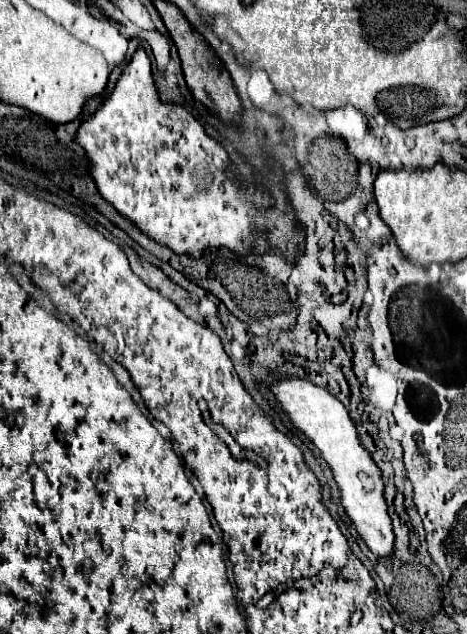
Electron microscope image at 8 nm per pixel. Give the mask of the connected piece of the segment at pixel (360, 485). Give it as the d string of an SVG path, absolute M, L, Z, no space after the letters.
M271 375L269 391L275 395L279 407L285 411L291 425L299 429L321 451L321 457L333 471L333 479L339 487L341 507L345 509L347 517L355 525L357 533L363 537L363 541L373 553L387 557L393 549L395 535L393 535L391 519L387 515L387 505L383 499L381 473L377 465L373 463L371 455L361 447L357 429L353 421L349 419L349 413L343 407L343 403L337 401L323 387L311 383L309 379L301 379L301 377Z

